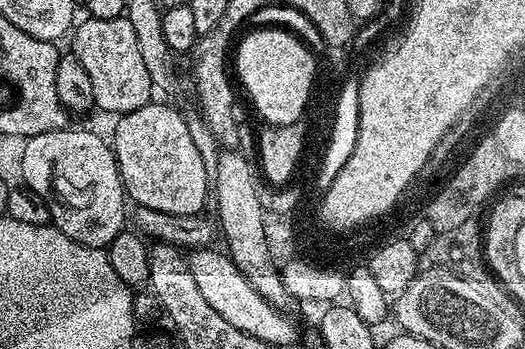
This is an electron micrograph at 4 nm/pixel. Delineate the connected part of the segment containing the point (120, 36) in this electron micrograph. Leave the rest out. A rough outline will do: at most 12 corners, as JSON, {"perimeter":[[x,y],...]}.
{"perimeter":[[85,18],[71,32],[99,110],[153,102],[134,25]]}

